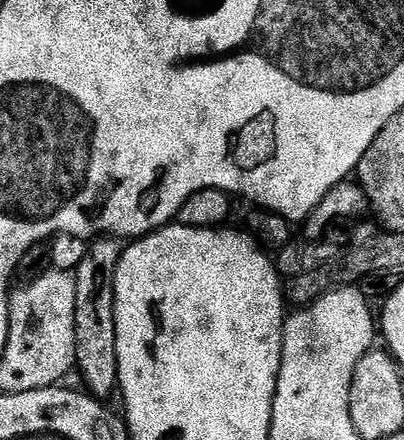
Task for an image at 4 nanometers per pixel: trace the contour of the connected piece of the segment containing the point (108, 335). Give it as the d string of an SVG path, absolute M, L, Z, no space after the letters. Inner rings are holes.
M99 235L87 246L85 259L73 272L77 283L76 305L76 361L74 368L83 376L82 388L92 397L107 399L111 392L119 389L119 364L117 363L117 331L115 330L115 276L117 263L121 259L125 245L120 238Z

